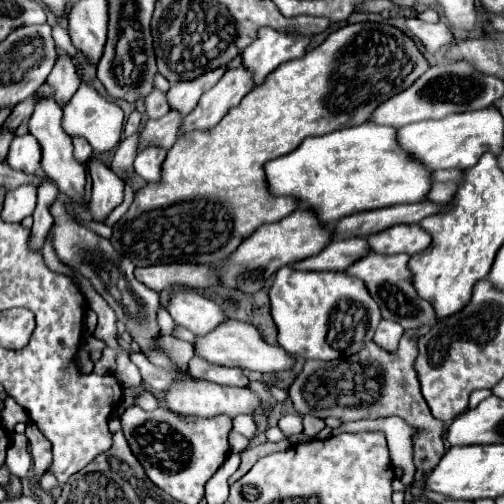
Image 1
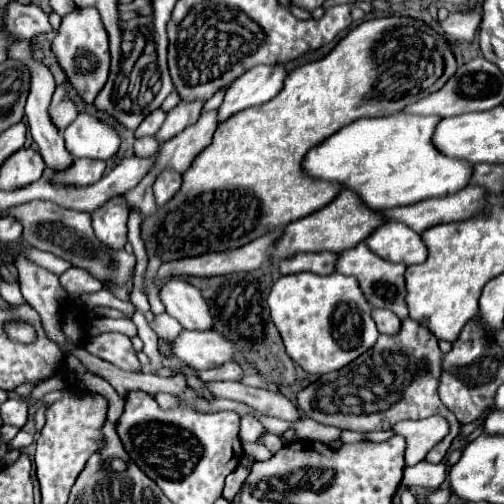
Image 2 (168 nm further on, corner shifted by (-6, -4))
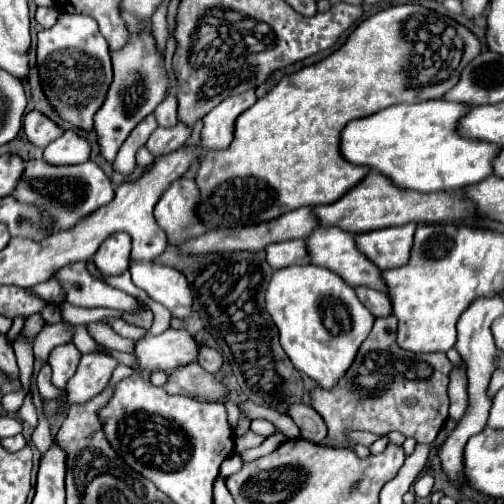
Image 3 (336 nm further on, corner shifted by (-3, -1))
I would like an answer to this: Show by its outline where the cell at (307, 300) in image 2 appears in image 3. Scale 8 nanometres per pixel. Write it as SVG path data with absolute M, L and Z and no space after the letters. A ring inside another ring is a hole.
M311 263L275 271L265 291L265 301L287 357L297 371L311 377L323 389L333 389L347 373L375 321L369 309L359 303L351 285L329 269Z

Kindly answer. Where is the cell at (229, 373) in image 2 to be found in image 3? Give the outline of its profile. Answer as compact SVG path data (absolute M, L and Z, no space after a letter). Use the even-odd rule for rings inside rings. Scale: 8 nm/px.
M201 343L197 361L199 361L199 365L203 365L203 369L211 369L211 373L217 373L221 363L223 363L223 357L221 357L221 353L217 349Z

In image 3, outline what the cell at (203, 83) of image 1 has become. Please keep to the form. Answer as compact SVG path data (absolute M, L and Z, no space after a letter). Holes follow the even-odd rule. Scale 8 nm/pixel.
M177 123L171 129L159 127L149 137L145 147L153 153L153 157L163 157L163 155L167 155L171 151L177 151L181 145L185 145L189 135L191 135L191 129L187 125L183 125L183 123Z

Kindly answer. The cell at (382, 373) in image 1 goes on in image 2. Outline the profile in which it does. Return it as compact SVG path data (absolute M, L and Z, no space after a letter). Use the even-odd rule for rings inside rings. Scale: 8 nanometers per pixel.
M404 320L396 336L380 336L378 342L356 360L336 372L322 374L316 382L298 392L298 408L312 420L328 426L350 428L358 432L390 430L400 420L420 420L430 416L442 416L450 424L450 434L426 454L426 462L442 462L452 440L460 432L456 416L438 400L438 376L440 376L438 340L430 328L416 320Z

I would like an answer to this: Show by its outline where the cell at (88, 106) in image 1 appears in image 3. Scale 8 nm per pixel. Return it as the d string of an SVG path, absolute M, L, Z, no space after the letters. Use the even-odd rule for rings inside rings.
M65 131L59 139L45 147L43 159L49 165L77 165L89 159L91 147L85 137L79 137L73 131Z

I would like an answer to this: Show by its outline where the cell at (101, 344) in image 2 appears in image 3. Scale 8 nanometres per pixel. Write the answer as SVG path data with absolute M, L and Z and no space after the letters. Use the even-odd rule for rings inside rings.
M87 353L81 357L77 373L67 383L67 407L83 405L97 397L109 383L117 361L107 353Z

